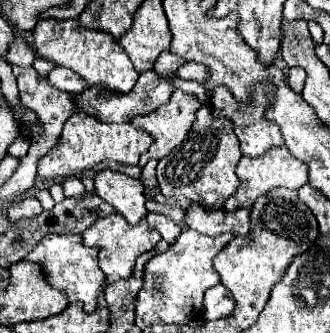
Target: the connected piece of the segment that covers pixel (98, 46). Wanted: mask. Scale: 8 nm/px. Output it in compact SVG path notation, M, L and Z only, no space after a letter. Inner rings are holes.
M40 20L34 28L34 50L40 58L52 62L54 66L74 70L88 84L88 88L102 86L114 94L128 94L138 78L130 58L124 54L124 50L120 50L116 40L108 38L104 32L84 30L76 20Z

